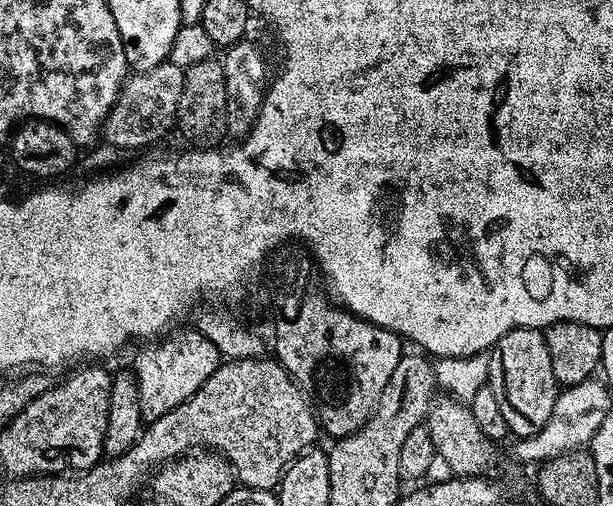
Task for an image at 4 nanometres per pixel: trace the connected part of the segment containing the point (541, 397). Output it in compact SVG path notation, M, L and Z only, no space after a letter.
M512 329L498 339L490 354L487 385L494 391L494 399L498 399L509 434L516 439L534 436L546 426L558 394L543 332L538 329Z

